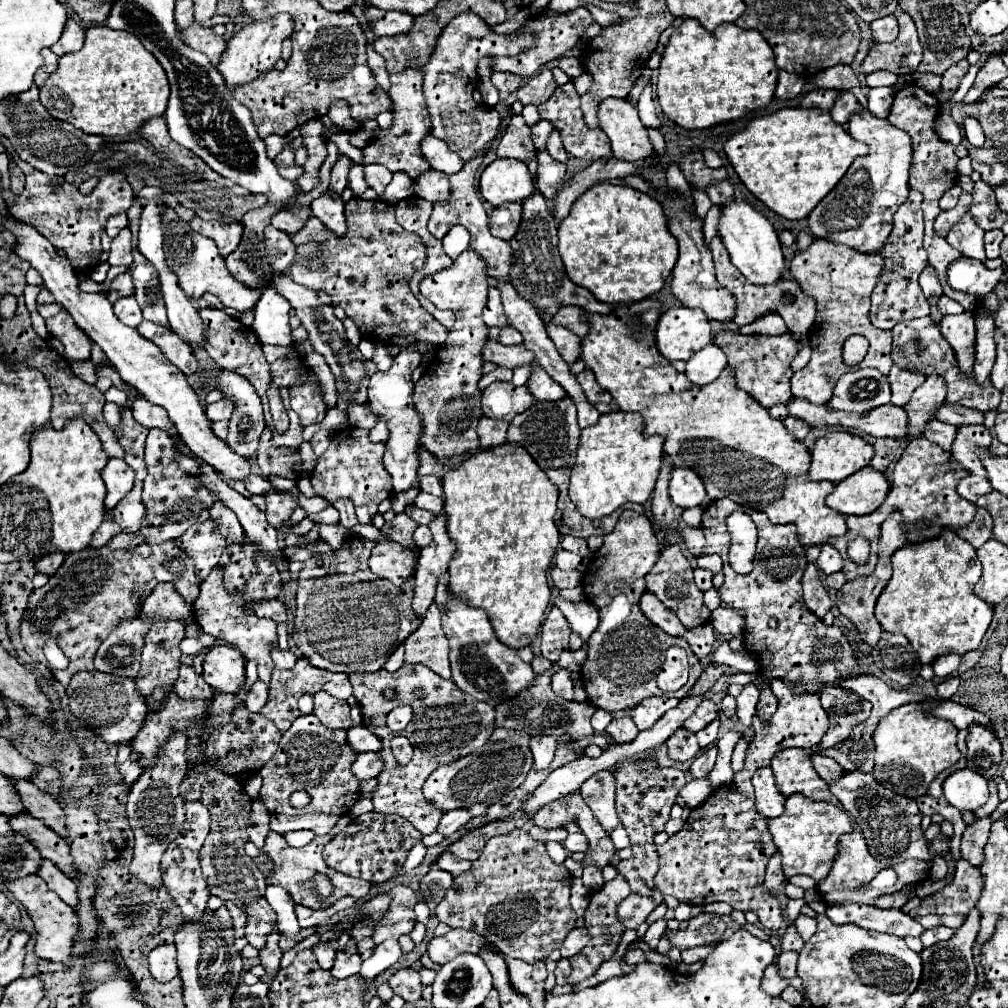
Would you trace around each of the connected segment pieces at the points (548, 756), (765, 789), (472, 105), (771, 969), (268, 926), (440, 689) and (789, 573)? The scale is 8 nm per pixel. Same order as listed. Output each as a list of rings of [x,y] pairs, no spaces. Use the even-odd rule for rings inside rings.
[[[532,736],[530,750],[534,756],[534,768],[546,770],[556,752],[556,738],[554,736]]]
[[[770,768],[756,770],[752,778],[754,790],[756,790],[756,810],[766,818],[776,818],[784,812],[786,798],[776,790],[774,776]]]
[[[464,12],[450,20],[442,30],[428,64],[422,68],[424,76],[424,98],[432,122],[432,136],[446,140],[448,148],[454,150],[464,162],[472,160],[478,152],[494,140],[500,126],[500,114],[492,108],[480,106],[472,98],[472,90],[478,82],[476,62],[484,56],[516,56],[524,48],[536,42],[536,34],[528,30],[516,30],[510,34],[496,34],[492,26],[484,24],[480,16]]]
[[[770,964],[766,970],[764,970],[764,976],[762,976],[762,990],[764,992],[768,992],[770,996],[778,996],[786,986],[794,986],[794,988],[798,988],[803,995],[804,992],[804,982],[798,978],[798,976],[794,976],[794,978],[780,978],[778,976],[778,966],[776,964]]]
[[[218,770],[208,772],[208,782],[202,786],[202,798],[200,802],[208,808],[212,814],[212,826],[210,834],[200,850],[200,864],[202,864],[202,876],[206,880],[206,886],[210,894],[222,898],[222,900],[232,900],[238,908],[242,908],[248,916],[244,936],[254,948],[264,948],[266,936],[274,930],[276,914],[270,908],[270,904],[264,898],[266,890],[266,880],[262,872],[256,868],[256,862],[246,856],[244,852],[244,842],[248,840],[246,826],[248,826],[248,814],[252,808],[252,798],[246,794],[244,786]]]
[[[404,662],[396,672],[388,672],[384,668],[378,672],[356,672],[350,674],[350,684],[354,688],[354,698],[362,708],[362,724],[386,724],[386,714],[400,704],[414,708],[414,720],[410,720],[404,730],[404,736],[414,748],[414,756],[406,766],[388,764],[384,772],[380,772],[376,778],[378,786],[372,792],[372,802],[376,812],[398,814],[412,822],[422,834],[432,834],[442,812],[424,800],[420,788],[438,766],[450,764],[484,746],[494,730],[494,708],[468,696],[452,680],[444,680],[420,664]],[[384,688],[392,688],[396,692],[394,698],[386,698]]]
[[[722,498],[722,500],[716,500],[712,502],[706,510],[704,510],[704,516],[702,516],[702,532],[706,536],[706,546],[702,550],[702,554],[720,554],[722,560],[724,560],[724,584],[718,588],[720,592],[720,598],[726,606],[730,608],[740,608],[744,612],[744,620],[746,620],[746,626],[744,626],[744,648],[746,652],[750,652],[756,662],[758,662],[758,672],[760,676],[764,676],[764,686],[760,688],[760,700],[756,704],[756,716],[760,720],[768,720],[778,706],[778,699],[772,690],[770,690],[770,680],[772,678],[782,678],[784,682],[788,684],[808,684],[808,682],[822,682],[822,684],[842,684],[846,678],[852,678],[852,676],[858,676],[860,674],[860,660],[852,654],[852,646],[848,642],[848,638],[842,634],[842,630],[832,624],[832,626],[826,626],[822,618],[816,618],[814,612],[808,612],[808,608],[804,608],[804,602],[802,602],[802,586],[800,586],[800,578],[802,578],[802,572],[808,564],[808,558],[806,558],[806,552],[804,552],[804,546],[800,546],[800,542],[796,540],[796,526],[774,526],[768,516],[764,516],[764,512],[758,512],[758,510],[752,510],[752,508],[746,508],[746,506],[740,506],[728,498]],[[734,510],[742,510],[746,512],[756,528],[758,528],[758,548],[756,548],[756,554],[772,554],[768,558],[756,558],[754,560],[754,570],[750,574],[738,574],[732,570],[732,566],[728,564],[728,530],[726,530],[726,516],[730,516]],[[770,618],[776,618],[778,620],[778,630],[770,630],[768,628],[768,620]]]

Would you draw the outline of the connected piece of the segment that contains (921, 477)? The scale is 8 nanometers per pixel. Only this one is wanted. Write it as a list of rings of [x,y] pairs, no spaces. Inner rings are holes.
[[[920,436],[912,444],[908,444],[906,450],[904,450],[904,454],[900,456],[900,460],[894,466],[892,486],[890,486],[890,492],[886,496],[884,504],[876,512],[872,512],[872,514],[848,516],[846,518],[848,532],[844,536],[840,536],[840,538],[828,540],[842,554],[842,558],[844,558],[842,572],[846,574],[846,580],[854,580],[858,576],[866,576],[866,574],[870,574],[874,570],[874,564],[876,564],[876,544],[878,544],[878,538],[880,538],[880,524],[896,508],[902,510],[902,516],[904,516],[902,528],[906,532],[906,540],[912,542],[912,544],[928,540],[932,536],[938,536],[942,528],[958,530],[964,524],[970,524],[972,518],[974,518],[974,514],[972,514],[974,510],[956,492],[958,478],[964,478],[964,476],[968,476],[968,472],[964,472],[964,468],[954,460],[954,456],[950,452],[944,452],[938,444],[926,440],[924,436]],[[856,536],[864,536],[870,542],[870,556],[868,556],[866,564],[856,564],[846,554],[848,542],[854,540]]]

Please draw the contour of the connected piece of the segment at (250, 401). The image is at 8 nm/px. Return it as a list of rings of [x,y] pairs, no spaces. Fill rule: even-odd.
[[[214,368],[208,374],[212,378],[212,384],[210,386],[216,388],[216,390],[220,390],[222,396],[226,396],[234,404],[232,418],[230,418],[230,432],[228,432],[228,438],[226,438],[228,446],[236,454],[240,454],[244,458],[252,458],[256,454],[258,438],[260,438],[260,434],[264,430],[264,416],[262,416],[262,404],[260,404],[258,394],[254,392],[252,384],[248,380],[240,378],[240,374],[236,374],[236,372],[228,372],[224,368]]]

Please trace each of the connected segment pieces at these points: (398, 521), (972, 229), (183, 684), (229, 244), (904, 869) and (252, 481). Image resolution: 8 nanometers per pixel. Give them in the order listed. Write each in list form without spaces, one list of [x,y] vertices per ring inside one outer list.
[[[396,514],[394,520],[390,520],[390,522],[384,524],[384,528],[386,528],[386,534],[388,534],[390,538],[394,538],[394,540],[398,540],[402,546],[412,548],[412,550],[418,552],[418,548],[416,548],[414,542],[412,542],[412,532],[418,528],[418,524],[416,524],[414,520],[410,520],[406,514]]]
[[[970,214],[962,216],[962,220],[948,232],[946,240],[948,240],[948,244],[952,248],[962,252],[964,256],[970,256],[970,258],[986,262],[986,254],[984,254],[984,230],[976,228],[976,224],[974,224]]]
[[[180,664],[180,674],[174,684],[174,692],[184,700],[190,700],[190,698],[210,700],[212,698],[212,688],[208,688],[204,678],[198,676],[192,666],[186,666],[186,664]]]
[[[196,216],[190,224],[198,234],[212,238],[220,250],[220,256],[224,258],[238,246],[242,239],[243,225],[241,222],[232,222],[232,220],[204,222],[202,218]]]
[[[904,860],[904,862],[896,864],[894,870],[898,874],[898,882],[890,888],[890,892],[902,890],[902,886],[908,884],[908,882],[922,882],[922,880],[926,880],[928,878],[928,870],[930,870],[930,862]]]
[[[252,472],[252,474],[250,474],[250,478],[248,478],[244,484],[246,484],[246,488],[248,488],[248,492],[250,492],[250,494],[266,496],[266,492],[268,492],[268,490],[274,490],[272,482],[270,482],[270,480],[266,480],[266,478],[262,478],[262,476],[258,476],[256,472]]]

